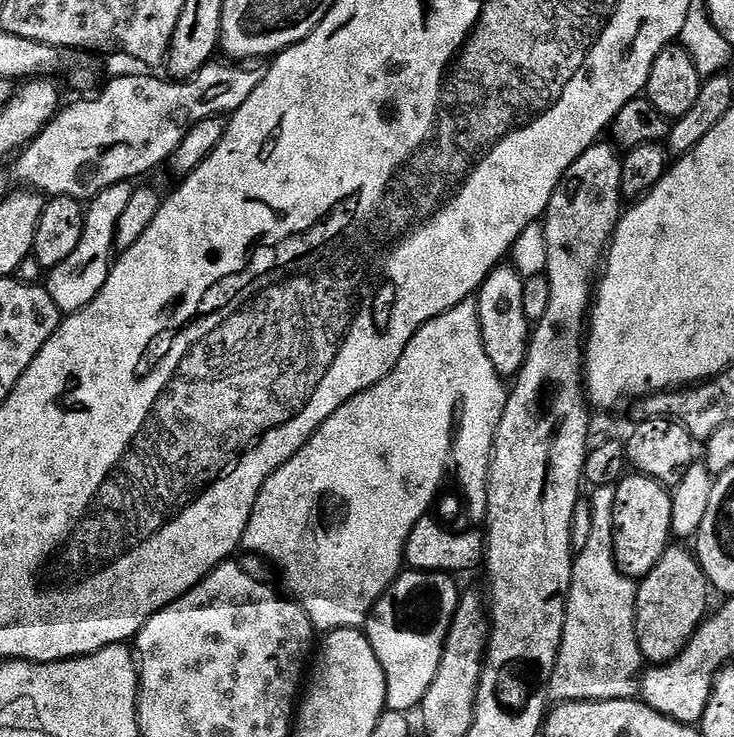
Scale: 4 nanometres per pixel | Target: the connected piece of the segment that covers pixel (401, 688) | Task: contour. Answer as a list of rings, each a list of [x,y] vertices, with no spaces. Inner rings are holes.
[[[401,571],[368,614],[366,635],[384,671],[389,712],[411,713],[435,680],[458,603],[452,580],[451,575],[438,572]]]

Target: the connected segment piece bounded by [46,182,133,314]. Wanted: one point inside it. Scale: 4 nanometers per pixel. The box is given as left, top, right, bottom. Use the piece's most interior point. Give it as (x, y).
(74, 283)

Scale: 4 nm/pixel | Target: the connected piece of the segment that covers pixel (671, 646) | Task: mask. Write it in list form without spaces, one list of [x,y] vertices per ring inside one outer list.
[[[667,547],[636,589],[636,637],[645,661],[659,666],[679,655],[709,611],[708,592],[708,579],[695,555],[689,549]]]

